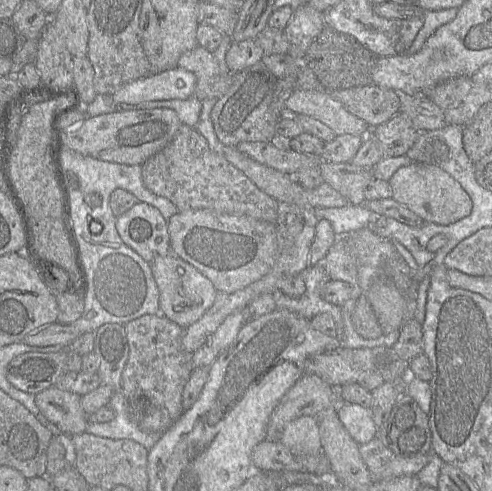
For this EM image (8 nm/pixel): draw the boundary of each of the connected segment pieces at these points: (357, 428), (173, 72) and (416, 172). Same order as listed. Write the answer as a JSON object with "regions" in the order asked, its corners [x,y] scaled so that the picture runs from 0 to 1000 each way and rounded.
{"regions":[[[[691,817],[685,845],[713,890],[730,906],[754,898],[768,886],[768,872],[752,831]]],[[[350,138],[264,165],[226,196],[236,212],[276,214],[295,206],[380,202],[394,193],[396,153],[370,138]]],[[[831,330],[809,344],[789,373],[797,387],[797,403],[864,452],[913,458],[949,442],[959,430],[959,407],[953,397],[888,336]]]]}

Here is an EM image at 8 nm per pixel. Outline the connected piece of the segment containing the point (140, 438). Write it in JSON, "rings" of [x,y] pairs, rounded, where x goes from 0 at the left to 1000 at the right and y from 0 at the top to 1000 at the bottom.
{"rings":[[[234,796],[217,825],[232,837],[234,849],[207,862],[181,857],[173,874],[177,882],[228,894],[264,894],[291,906],[301,919],[329,888],[329,882],[287,876],[262,851],[246,796]]]}

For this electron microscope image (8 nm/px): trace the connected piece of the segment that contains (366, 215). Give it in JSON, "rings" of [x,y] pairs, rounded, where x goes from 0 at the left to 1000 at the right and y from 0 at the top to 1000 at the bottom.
{"rings":[[[740,418],[640,426],[644,446],[667,448],[685,481],[746,462],[756,444],[754,436]]]}

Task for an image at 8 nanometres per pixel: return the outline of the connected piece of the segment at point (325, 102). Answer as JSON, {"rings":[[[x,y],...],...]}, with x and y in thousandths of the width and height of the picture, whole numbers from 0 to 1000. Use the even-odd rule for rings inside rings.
{"rings":[[[602,179],[579,208],[579,228],[589,234],[618,232],[648,244],[685,277],[711,273],[740,279],[754,263],[740,244],[711,230],[665,185]]]}

